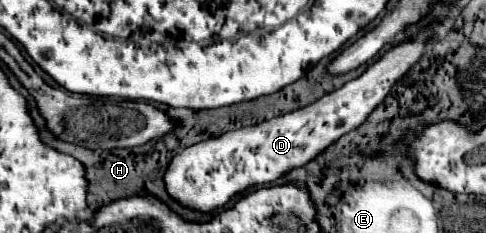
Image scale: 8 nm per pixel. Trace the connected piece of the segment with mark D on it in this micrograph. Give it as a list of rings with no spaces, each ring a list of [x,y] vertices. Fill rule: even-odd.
[[[423,32],[411,42],[393,46],[359,78],[347,82],[343,88],[331,94],[325,94],[307,108],[277,116],[257,126],[225,132],[217,138],[185,148],[171,160],[165,172],[167,192],[191,210],[211,212],[225,206],[229,198],[241,190],[257,184],[269,186],[291,168],[311,162],[315,156],[319,156],[319,152],[323,152],[323,148],[327,148],[327,144],[335,142],[339,136],[351,132],[351,128],[357,128],[363,124],[363,120],[367,120],[379,100],[389,94],[391,86],[401,80],[401,76],[415,66],[417,60],[421,60],[427,38],[429,34]]]

